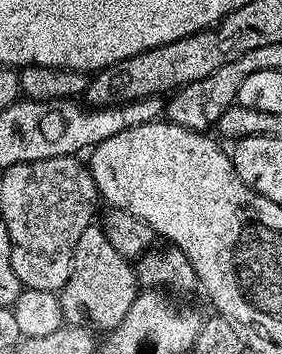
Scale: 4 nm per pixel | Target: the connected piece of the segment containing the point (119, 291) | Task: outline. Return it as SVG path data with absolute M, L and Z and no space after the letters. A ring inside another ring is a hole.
M90 223L76 242L71 276L60 291L63 313L83 312L95 329L111 330L128 313L128 308L139 293L135 265L113 248L112 242L108 242L108 234L104 234L97 223Z

